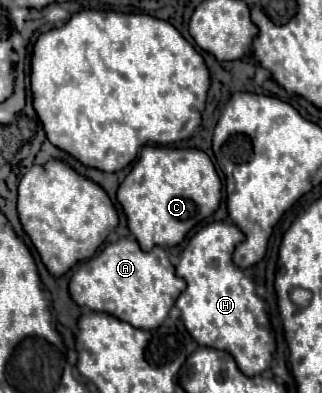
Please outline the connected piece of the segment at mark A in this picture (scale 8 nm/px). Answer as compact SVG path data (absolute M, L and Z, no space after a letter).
M123 237L103 247L99 255L81 263L69 281L69 293L79 307L111 313L121 321L139 325L139 329L155 329L155 325L161 325L183 289L185 281L175 275L175 267L165 249L153 247L145 253L135 237Z

